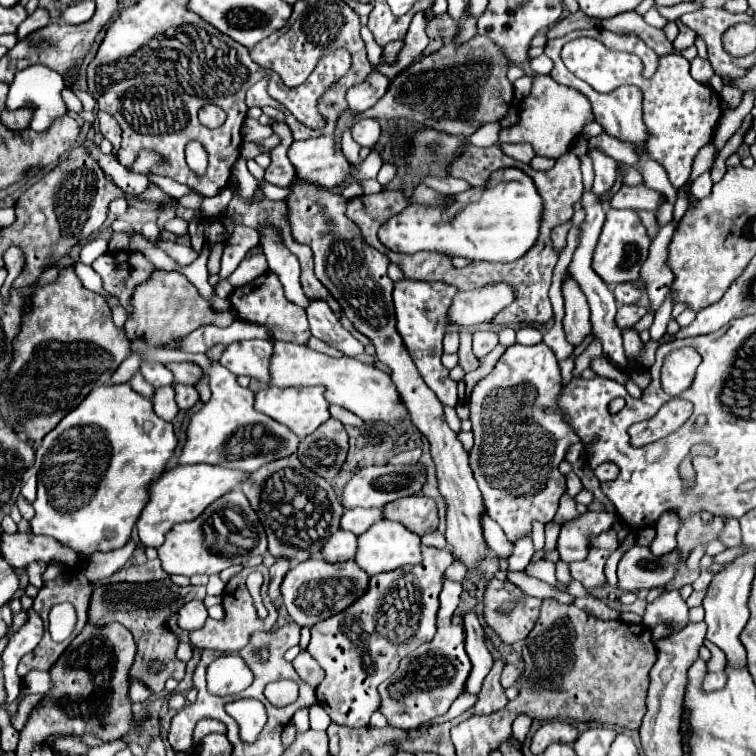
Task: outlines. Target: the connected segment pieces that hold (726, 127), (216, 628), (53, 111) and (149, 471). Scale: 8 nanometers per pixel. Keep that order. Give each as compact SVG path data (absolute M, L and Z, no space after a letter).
M743 92L743 100L741 100L741 104L737 108L723 110L723 114L719 118L719 126L715 130L715 138L713 138L715 148L717 148L717 154L725 146L725 142L733 136L733 132L739 128L741 120L751 112L753 100L755 100L755 94L753 92Z
M243 570L239 572L237 576L233 576L227 586L225 586L225 618L223 620L211 620L207 618L205 626L199 628L199 630L193 630L189 634L189 640L193 646L197 648L209 648L209 650L221 650L221 652L237 652L241 650L247 642L249 642L249 634L255 632L255 630L261 630L261 632L271 632L273 630L273 624L277 622L277 616L279 616L279 610L275 606L271 606L271 602L267 602L267 608L269 608L269 616L265 620L261 620L257 616L257 610L253 606L253 600L249 596L249 590L245 588L245 578L247 578L249 570Z
M33 64L15 74L13 84L9 86L7 108L21 108L25 104L35 106L35 114L29 128L43 132L51 126L57 116L67 114L67 108L61 100L63 76L43 64Z
M129 384L123 386L99 386L87 394L87 398L71 410L43 438L41 448L35 452L39 466L39 484L37 484L37 500L33 502L35 516L29 522L33 534L53 536L61 546L71 548L81 554L81 558L89 558L93 552L111 552L123 548L131 538L135 518L139 510L147 502L149 484L163 474L167 460L173 456L177 446L177 436L173 426L161 420L151 406L151 400L139 396L131 390Z

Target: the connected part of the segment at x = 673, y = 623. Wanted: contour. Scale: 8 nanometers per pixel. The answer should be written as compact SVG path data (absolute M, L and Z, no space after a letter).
M677 590L665 592L653 604L647 606L647 610L643 614L643 622L669 624L671 634L667 638L671 638L671 636L679 634L683 628L687 628L687 624L689 624L689 608L681 600Z

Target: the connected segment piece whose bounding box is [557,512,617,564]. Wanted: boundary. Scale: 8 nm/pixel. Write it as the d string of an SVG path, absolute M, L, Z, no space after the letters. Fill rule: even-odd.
M585 512L579 518L565 522L557 540L561 560L567 564L585 560L591 540L597 538L601 532L609 530L615 520L617 514L611 512Z

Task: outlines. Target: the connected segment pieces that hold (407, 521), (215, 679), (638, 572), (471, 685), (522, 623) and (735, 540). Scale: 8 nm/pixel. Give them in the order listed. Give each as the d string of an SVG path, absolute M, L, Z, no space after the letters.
M407 496L383 506L383 518L401 522L407 530L423 536L437 530L437 506L427 496Z
M224 654L207 668L207 688L215 696L239 694L251 682L253 674L237 654Z
M635 544L619 562L617 578L619 588L625 592L661 588L677 576L681 552L675 548L669 554L653 556L647 546Z
M473 610L463 612L463 630L465 630L465 650L471 658L473 670L471 670L471 678L467 678L467 690L465 692L479 692L481 690L481 682L483 678L489 674L491 666L493 666L493 658L485 646L485 636L483 636L483 628L479 624L479 618Z
M491 580L485 586L483 592L483 616L489 628L493 628L493 632L505 642L505 644L515 644L519 640L525 640L527 634L533 630L537 616L539 616L539 608L541 608L541 600L533 598L533 596L525 596L515 584L511 582L499 582L499 580Z
M725 520L725 522L727 522L725 530L723 530L723 534L721 534L719 540L725 546L739 546L741 544L741 530L739 530L737 520Z

